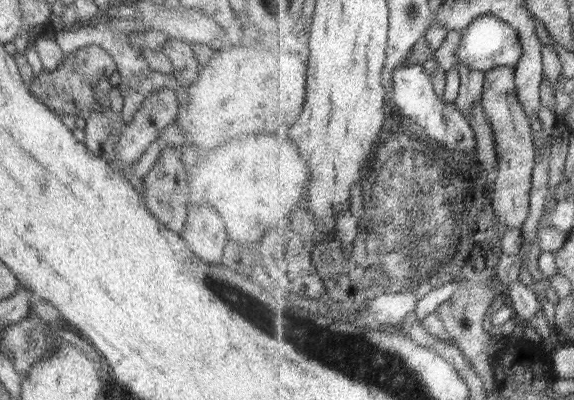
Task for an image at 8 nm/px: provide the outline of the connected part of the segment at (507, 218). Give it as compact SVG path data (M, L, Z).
M498 67L496 70L485 72L484 95L481 99L497 139L499 159L494 177L495 184L491 188L490 196L495 215L507 225L508 229L514 227L520 229L531 217L531 189L537 152L534 149L535 140L531 120L524 111L516 88L515 70L516 67Z

